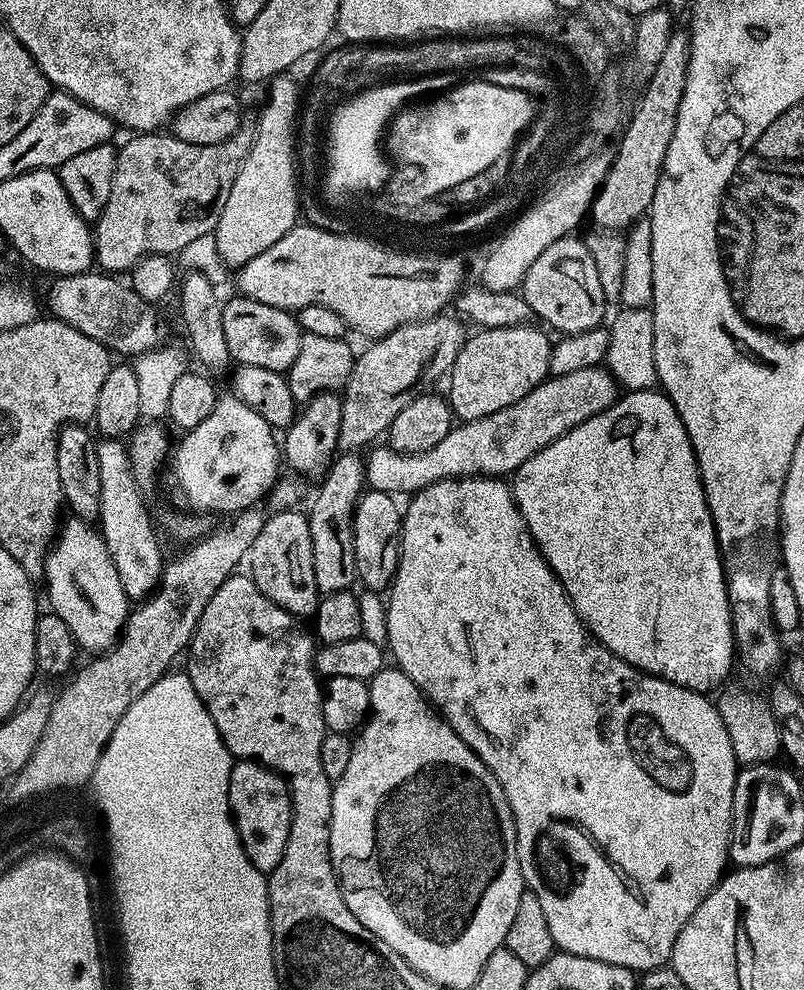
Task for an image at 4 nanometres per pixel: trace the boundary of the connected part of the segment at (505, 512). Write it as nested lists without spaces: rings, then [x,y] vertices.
[[[463,476],[435,481],[408,501],[400,522],[398,566],[392,584],[386,589],[386,648],[391,659],[392,656],[396,659],[393,660],[395,667],[418,686],[420,693],[444,717],[454,734],[458,734],[458,738],[482,758],[490,774],[498,778],[498,786],[502,786],[502,794],[506,794],[514,818],[524,882],[527,891],[536,895],[542,906],[553,945],[559,951],[610,962],[637,974],[665,967],[671,961],[674,942],[678,942],[682,926],[686,926],[694,910],[706,902],[730,864],[728,847],[732,841],[732,807],[738,763],[717,705],[705,693],[666,682],[660,676],[630,666],[588,631],[578,618],[562,582],[536,549],[534,538],[512,497],[512,489],[503,479]]]

